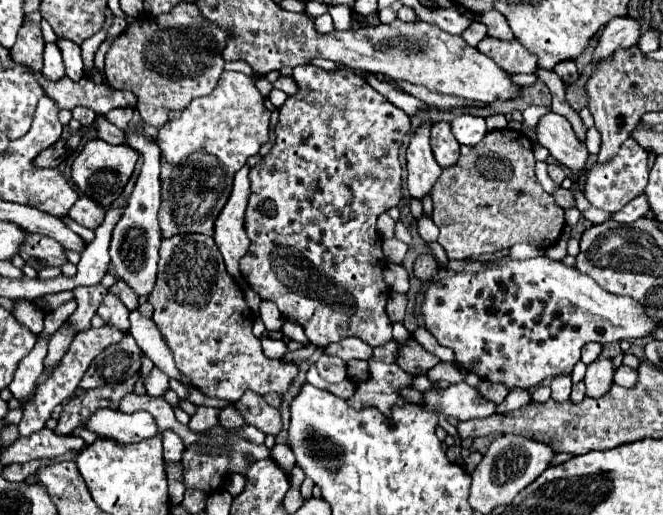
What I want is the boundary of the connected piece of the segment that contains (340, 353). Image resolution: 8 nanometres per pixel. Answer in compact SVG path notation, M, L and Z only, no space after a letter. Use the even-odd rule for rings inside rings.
M347 338L347 340L341 340L337 344L329 344L329 348L325 348L327 356L337 356L341 358L343 362L349 362L353 358L359 358L359 360L369 360L369 356L373 356L373 348L369 344L365 344L363 340L357 340L357 338Z

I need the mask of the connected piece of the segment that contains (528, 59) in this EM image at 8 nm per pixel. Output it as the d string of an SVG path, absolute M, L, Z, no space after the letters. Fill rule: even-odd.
M487 36L477 44L477 50L481 54L489 56L491 60L495 60L495 64L501 66L509 74L535 72L535 68L537 68L537 56L533 56L533 52L525 50L517 38L497 40L497 38Z

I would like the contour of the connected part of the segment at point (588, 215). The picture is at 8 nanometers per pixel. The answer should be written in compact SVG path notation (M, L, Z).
M591 206L591 208L587 208L585 212L581 212L581 216L585 218L585 220L589 220L591 224L599 224L599 222L603 222L603 220L609 220L609 212L603 212L603 210L599 210L599 208L595 208L595 206Z

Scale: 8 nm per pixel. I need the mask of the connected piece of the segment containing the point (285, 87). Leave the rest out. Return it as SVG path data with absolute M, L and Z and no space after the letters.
M279 76L279 80L273 84L277 90L283 90L285 94L293 94L293 92L297 92L297 84L295 84L295 80L291 78L291 76Z

